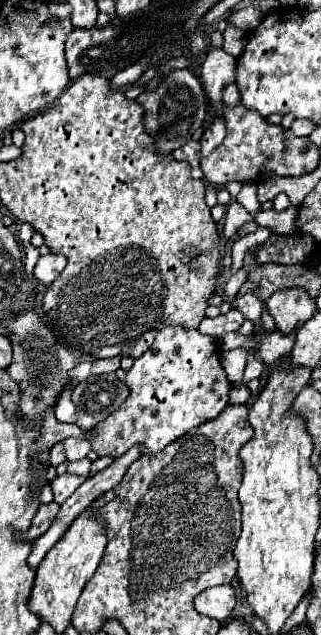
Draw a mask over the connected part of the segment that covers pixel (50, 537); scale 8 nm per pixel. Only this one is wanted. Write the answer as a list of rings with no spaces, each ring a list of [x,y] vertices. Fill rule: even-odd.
[[[142,444],[132,446],[132,448],[130,448],[122,458],[114,460],[108,468],[104,468],[104,470],[100,470],[98,474],[90,476],[90,478],[88,478],[88,480],[86,480],[86,482],[84,482],[84,484],[82,484],[82,486],[80,486],[80,488],[78,488],[78,490],[76,490],[76,492],[74,492],[74,494],[72,494],[72,496],[62,504],[62,508],[60,508],[60,512],[58,512],[58,516],[56,516],[54,524],[50,526],[50,530],[48,530],[46,534],[42,534],[40,538],[36,538],[36,540],[34,540],[32,554],[28,556],[28,564],[30,564],[32,568],[36,568],[36,566],[42,562],[42,558],[46,556],[46,552],[48,552],[48,550],[50,550],[50,548],[52,548],[52,546],[62,538],[62,534],[68,530],[68,524],[70,524],[70,522],[72,522],[72,520],[74,520],[74,518],[76,518],[76,516],[78,516],[78,514],[80,514],[80,512],[82,512],[82,510],[84,510],[84,508],[86,508],[86,506],[88,506],[96,496],[98,496],[98,494],[112,490],[112,488],[114,488],[114,486],[124,478],[124,474],[126,474],[126,470],[130,468],[130,464],[142,456],[142,448],[144,448]]]

